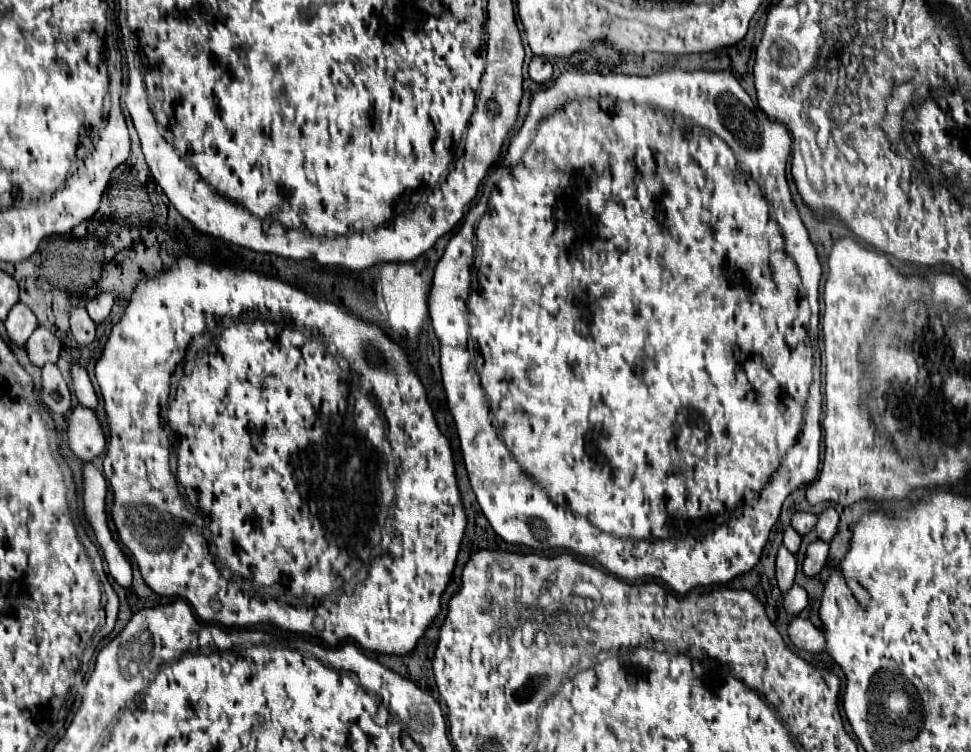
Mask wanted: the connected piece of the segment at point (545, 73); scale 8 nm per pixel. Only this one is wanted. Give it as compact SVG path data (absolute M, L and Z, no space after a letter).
M534 56L530 66L528 66L528 74L534 82L548 82L552 76L552 64L546 58Z

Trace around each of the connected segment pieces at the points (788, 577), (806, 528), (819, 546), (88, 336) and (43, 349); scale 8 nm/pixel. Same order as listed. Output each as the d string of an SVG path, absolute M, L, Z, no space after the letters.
M780 546L778 554L776 554L776 580L778 580L778 588L782 592L788 592L794 584L794 576L796 576L796 558L792 552L786 550L786 546Z
M794 512L792 526L796 528L798 534L808 534L816 526L816 516L810 512Z
M816 540L806 550L806 562L802 564L806 576L816 576L824 566L828 558L828 544L822 540Z
M76 306L70 314L70 332L78 344L92 344L94 342L94 332L96 324L90 320L86 308Z
M44 326L36 328L32 336L24 344L28 358L36 366L44 366L46 362L58 362L60 354L60 340Z

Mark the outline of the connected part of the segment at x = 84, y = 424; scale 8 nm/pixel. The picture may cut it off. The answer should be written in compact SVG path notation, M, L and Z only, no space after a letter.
M80 404L70 414L66 434L68 434L68 448L72 450L74 456L78 456L84 462L96 458L106 446L104 432L100 428L94 410L84 408Z

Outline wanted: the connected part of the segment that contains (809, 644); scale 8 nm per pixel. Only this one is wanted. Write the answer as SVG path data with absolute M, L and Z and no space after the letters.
M794 618L788 626L788 636L790 636L790 642L800 650L806 650L806 652L822 652L824 650L822 630L814 628L810 620Z

